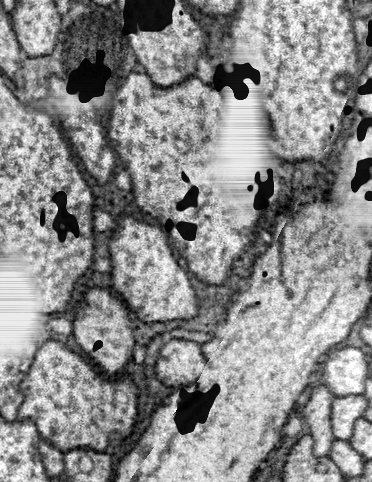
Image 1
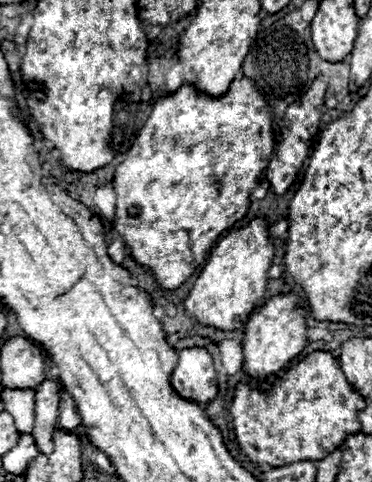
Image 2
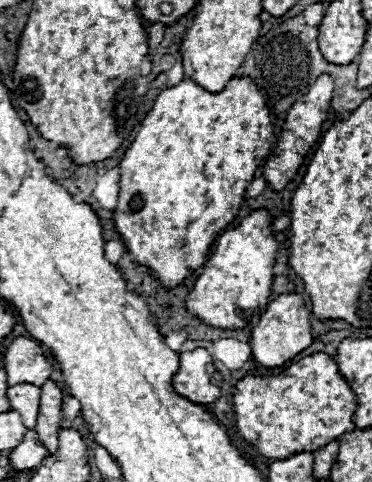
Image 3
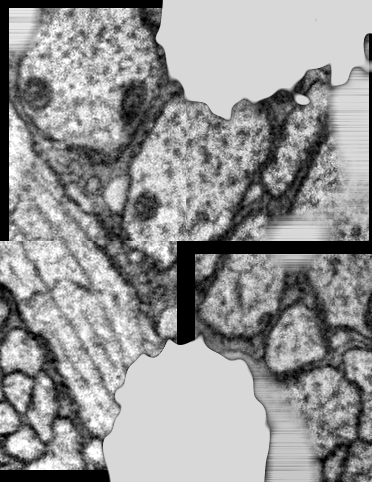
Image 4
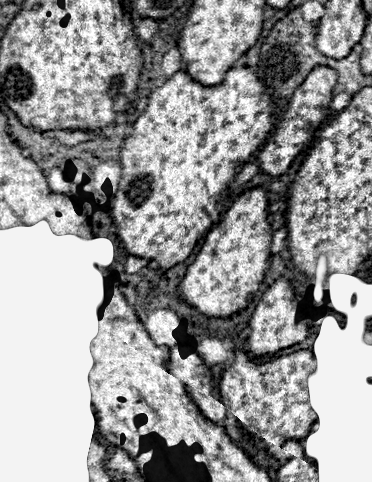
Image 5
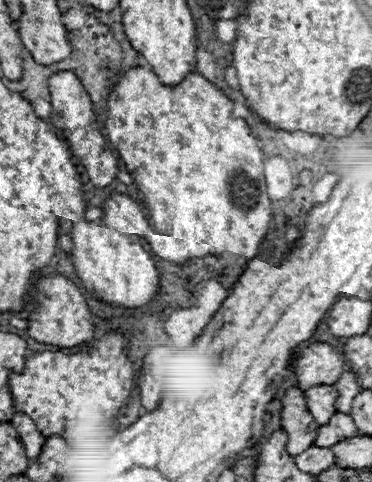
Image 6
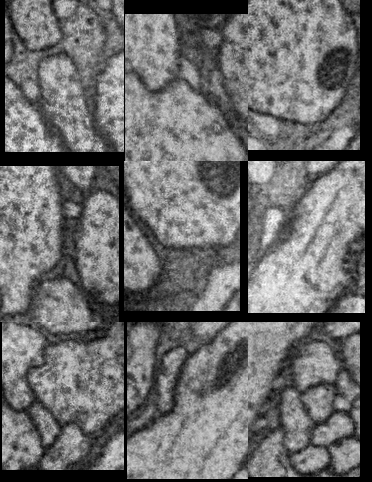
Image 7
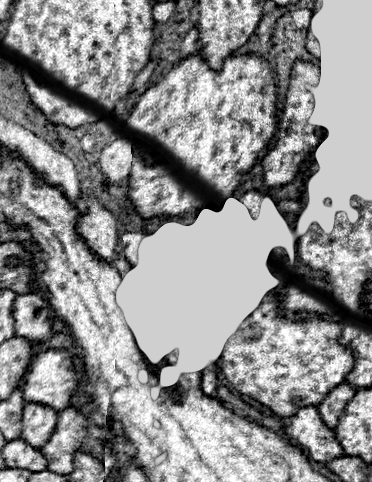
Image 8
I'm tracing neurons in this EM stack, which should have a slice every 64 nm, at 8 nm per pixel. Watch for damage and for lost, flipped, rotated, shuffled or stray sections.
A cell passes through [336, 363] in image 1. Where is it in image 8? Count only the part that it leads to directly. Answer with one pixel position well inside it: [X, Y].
[50, 377]

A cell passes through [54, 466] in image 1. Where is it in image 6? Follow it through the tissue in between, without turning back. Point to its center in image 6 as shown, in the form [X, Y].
[32, 441]

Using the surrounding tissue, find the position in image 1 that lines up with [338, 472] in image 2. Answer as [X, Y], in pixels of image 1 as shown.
[43, 457]

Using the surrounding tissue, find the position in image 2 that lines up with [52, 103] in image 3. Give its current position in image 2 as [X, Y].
[55, 101]

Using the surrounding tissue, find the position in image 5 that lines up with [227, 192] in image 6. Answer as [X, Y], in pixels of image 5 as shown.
[157, 185]

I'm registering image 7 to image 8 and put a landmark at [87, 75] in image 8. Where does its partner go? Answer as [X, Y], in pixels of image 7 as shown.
[264, 40]

